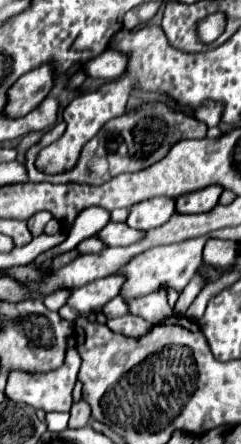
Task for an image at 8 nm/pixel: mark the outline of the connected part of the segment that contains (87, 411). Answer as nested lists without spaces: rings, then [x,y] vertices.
[[[77,402],[77,404],[73,404],[73,408],[71,408],[71,420],[69,420],[69,426],[71,426],[71,428],[87,426],[89,416],[91,416],[91,408],[89,408],[85,402]]]

